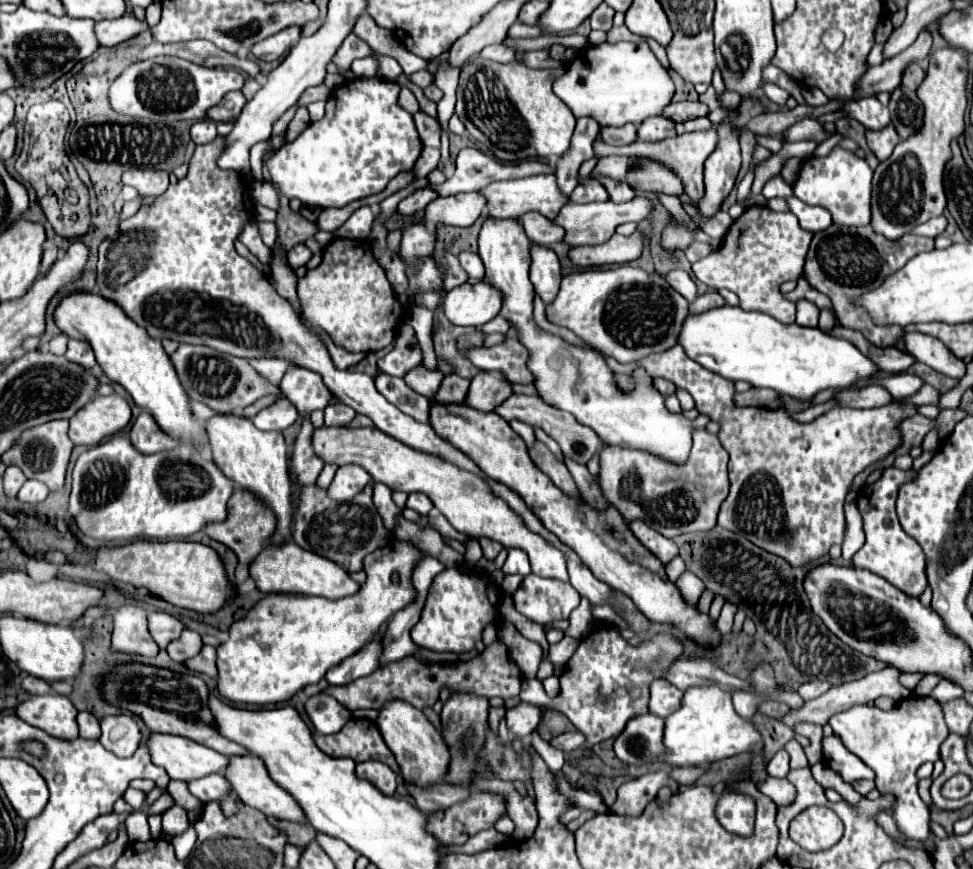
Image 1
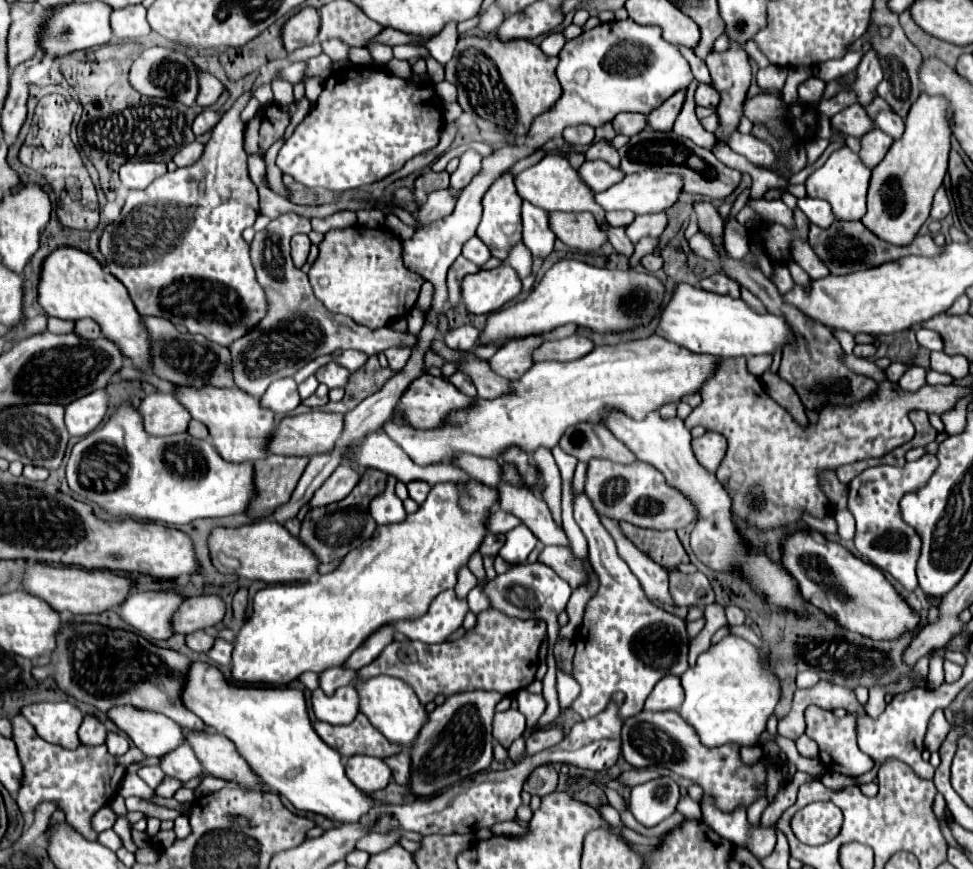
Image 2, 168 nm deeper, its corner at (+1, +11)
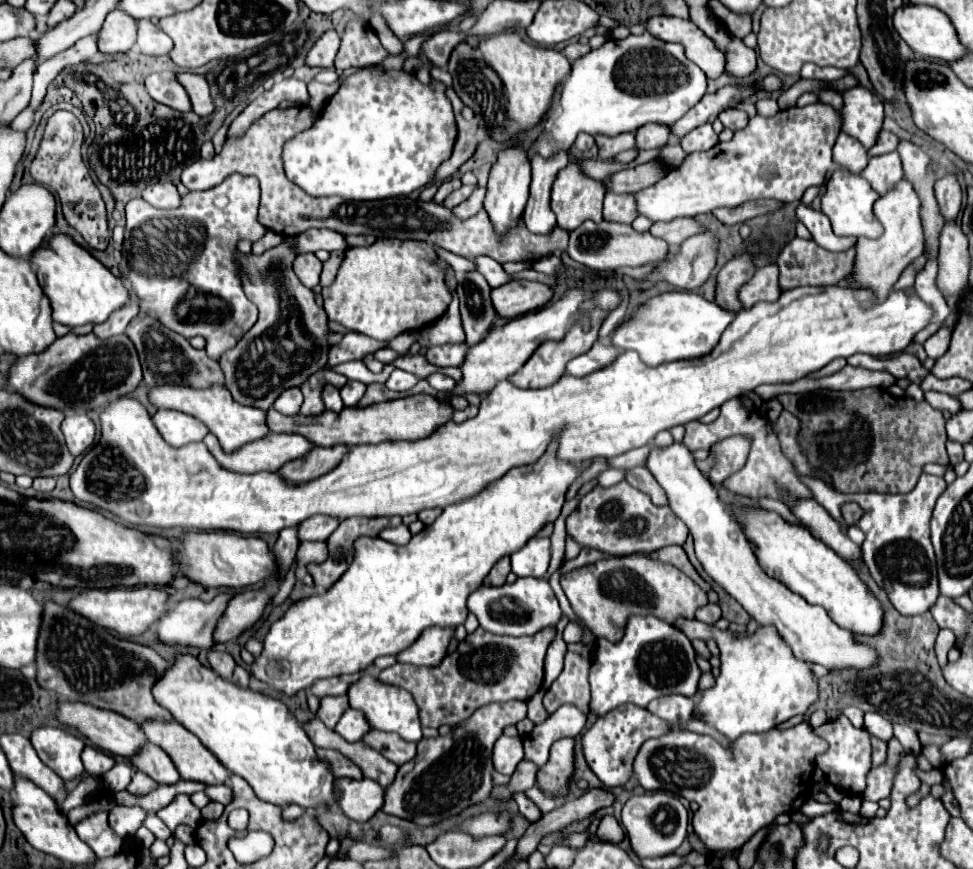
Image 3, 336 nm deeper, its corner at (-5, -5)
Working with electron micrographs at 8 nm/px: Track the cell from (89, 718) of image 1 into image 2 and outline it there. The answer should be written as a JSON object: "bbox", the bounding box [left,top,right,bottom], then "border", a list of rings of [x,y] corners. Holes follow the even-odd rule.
{"bbox":[78,716,106,746],"border":[[[84,716],[84,722],[78,730],[78,736],[80,736],[82,744],[98,746],[98,744],[106,742],[106,728],[94,716]]]}

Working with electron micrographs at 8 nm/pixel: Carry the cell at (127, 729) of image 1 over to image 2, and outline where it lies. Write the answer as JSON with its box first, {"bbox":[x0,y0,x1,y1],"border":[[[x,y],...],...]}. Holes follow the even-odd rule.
{"bbox":[106,732,128,756],"border":[[[108,732],[106,746],[108,746],[108,752],[112,756],[122,756],[128,750],[128,738],[124,734],[120,734],[120,732]]]}

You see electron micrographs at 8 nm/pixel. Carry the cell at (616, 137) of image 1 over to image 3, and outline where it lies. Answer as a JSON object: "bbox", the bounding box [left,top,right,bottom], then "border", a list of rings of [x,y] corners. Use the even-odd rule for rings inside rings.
{"bbox":[634,124,670,150],"border":[[[644,124],[634,134],[636,134],[636,148],[638,150],[662,148],[670,136],[668,126],[662,126],[662,124]]]}

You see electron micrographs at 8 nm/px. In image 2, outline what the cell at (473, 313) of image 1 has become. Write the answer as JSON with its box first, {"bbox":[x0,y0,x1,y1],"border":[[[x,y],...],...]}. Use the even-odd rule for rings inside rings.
{"bbox":[462,264,522,314],"border":[[[502,264],[500,268],[480,270],[462,282],[462,302],[472,314],[490,314],[516,298],[522,290],[518,272]]]}

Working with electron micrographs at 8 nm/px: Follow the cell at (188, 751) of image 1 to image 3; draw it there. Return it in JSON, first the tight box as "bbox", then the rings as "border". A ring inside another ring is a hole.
{"bbox":[58,704,148,758],"border":[[[58,704],[58,720],[64,724],[70,724],[74,728],[78,728],[84,736],[88,736],[88,740],[98,746],[104,752],[110,752],[114,756],[122,756],[122,758],[134,758],[136,754],[140,754],[140,750],[148,744],[148,738],[142,730],[142,726],[126,716],[108,712],[108,710],[100,710],[100,708],[92,708],[88,704]]]}

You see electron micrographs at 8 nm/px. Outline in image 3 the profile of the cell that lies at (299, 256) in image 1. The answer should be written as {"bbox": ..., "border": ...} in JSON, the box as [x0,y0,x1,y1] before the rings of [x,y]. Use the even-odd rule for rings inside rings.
{"bbox":[294,254,322,288],"border":[[[298,254],[294,260],[294,272],[300,278],[300,282],[308,288],[318,286],[320,270],[322,270],[322,262],[314,254]]]}

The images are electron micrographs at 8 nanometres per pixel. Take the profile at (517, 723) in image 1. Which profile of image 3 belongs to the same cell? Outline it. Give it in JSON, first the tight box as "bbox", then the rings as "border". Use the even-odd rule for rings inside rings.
{"bbox":[494,734,524,776],"border":[[[502,734],[496,740],[496,746],[494,746],[494,768],[500,774],[512,776],[522,758],[524,758],[524,746],[522,746],[522,738],[520,736],[512,738],[512,736]]]}

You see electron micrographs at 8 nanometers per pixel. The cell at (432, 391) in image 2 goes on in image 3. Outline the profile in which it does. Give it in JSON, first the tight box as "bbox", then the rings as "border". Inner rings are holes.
{"bbox":[268,394,454,446],"border":[[[418,394],[418,396],[404,396],[398,400],[388,400],[380,404],[372,404],[366,408],[344,408],[340,414],[334,412],[324,412],[324,416],[312,416],[308,420],[306,416],[280,416],[278,412],[268,410],[268,426],[274,432],[300,432],[302,436],[308,436],[318,446],[356,446],[356,444],[378,444],[384,440],[422,440],[428,438],[440,424],[446,424],[452,420],[454,408],[438,400],[436,396],[428,394]]]}

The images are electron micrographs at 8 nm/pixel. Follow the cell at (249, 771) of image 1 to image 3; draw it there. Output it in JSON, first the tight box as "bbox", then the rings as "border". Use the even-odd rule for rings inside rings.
{"bbox":[142,720,230,786],"border":[[[154,720],[154,722],[142,722],[142,728],[144,728],[144,732],[148,732],[148,740],[152,740],[152,744],[160,746],[164,752],[168,752],[168,756],[172,756],[172,760],[174,760],[176,768],[180,768],[180,776],[184,780],[202,782],[206,786],[228,782],[228,778],[230,778],[228,768],[224,768],[224,764],[208,748],[204,748],[204,744],[192,732],[188,732],[182,724]]]}

